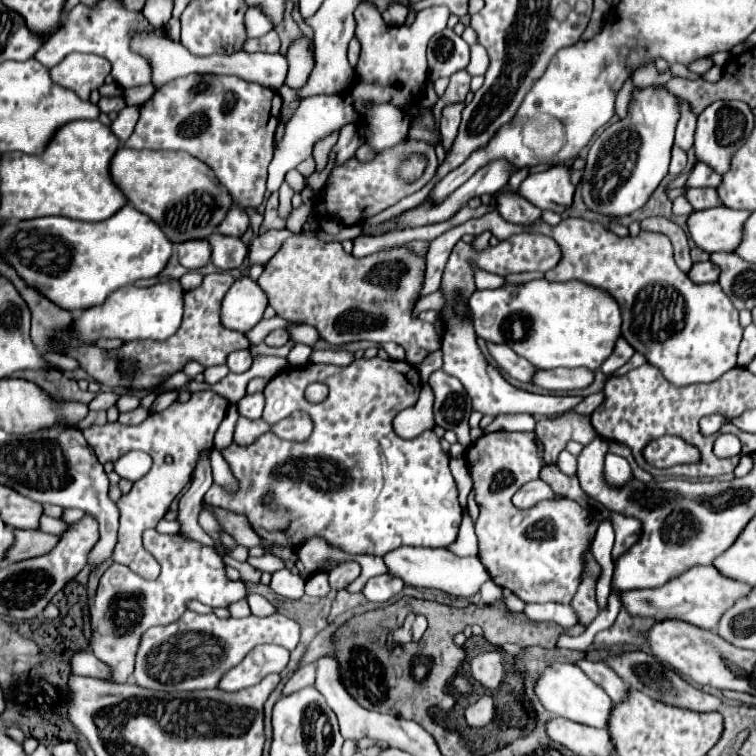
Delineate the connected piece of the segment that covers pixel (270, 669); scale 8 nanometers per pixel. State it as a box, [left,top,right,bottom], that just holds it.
[221,647,289,691]

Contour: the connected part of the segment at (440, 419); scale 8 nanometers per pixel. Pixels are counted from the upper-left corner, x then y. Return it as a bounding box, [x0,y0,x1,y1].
[429,369,473,447]

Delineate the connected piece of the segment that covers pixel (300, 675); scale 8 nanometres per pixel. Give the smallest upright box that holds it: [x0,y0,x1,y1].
[281,665,315,697]

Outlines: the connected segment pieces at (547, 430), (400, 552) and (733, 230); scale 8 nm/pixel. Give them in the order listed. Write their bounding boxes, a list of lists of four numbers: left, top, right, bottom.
[[535,411,597,463],[385,547,489,597],[687,207,749,253]]

